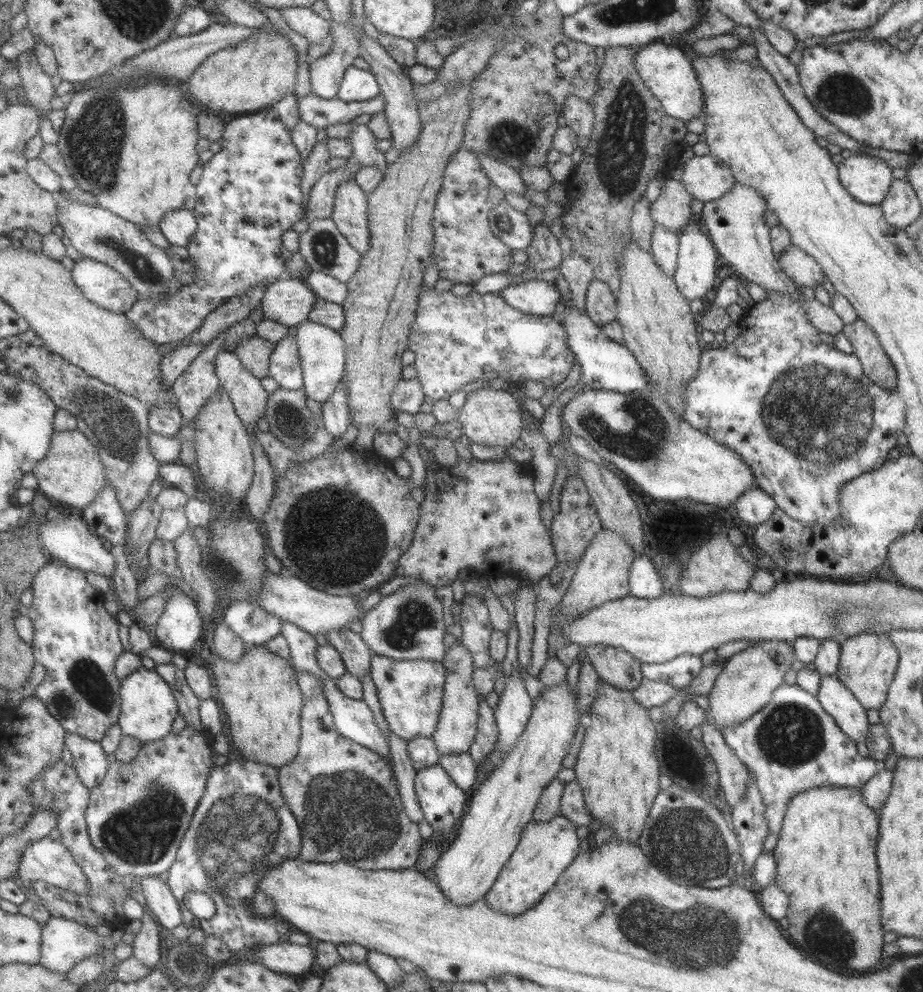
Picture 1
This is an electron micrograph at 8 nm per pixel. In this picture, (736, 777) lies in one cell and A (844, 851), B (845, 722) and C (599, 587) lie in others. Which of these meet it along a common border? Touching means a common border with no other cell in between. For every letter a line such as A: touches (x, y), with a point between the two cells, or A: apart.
A: apart
B: apart
C: apart

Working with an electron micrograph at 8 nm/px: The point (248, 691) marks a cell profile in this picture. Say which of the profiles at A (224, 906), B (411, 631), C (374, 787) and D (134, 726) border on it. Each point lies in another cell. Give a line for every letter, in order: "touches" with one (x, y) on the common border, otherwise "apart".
A: touches (259, 762)
B: apart
C: touches (298, 719)
D: apart

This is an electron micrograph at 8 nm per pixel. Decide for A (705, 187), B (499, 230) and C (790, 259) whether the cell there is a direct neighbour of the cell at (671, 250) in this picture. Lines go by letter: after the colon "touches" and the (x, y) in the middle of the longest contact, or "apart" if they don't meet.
A: apart
B: apart
C: apart

